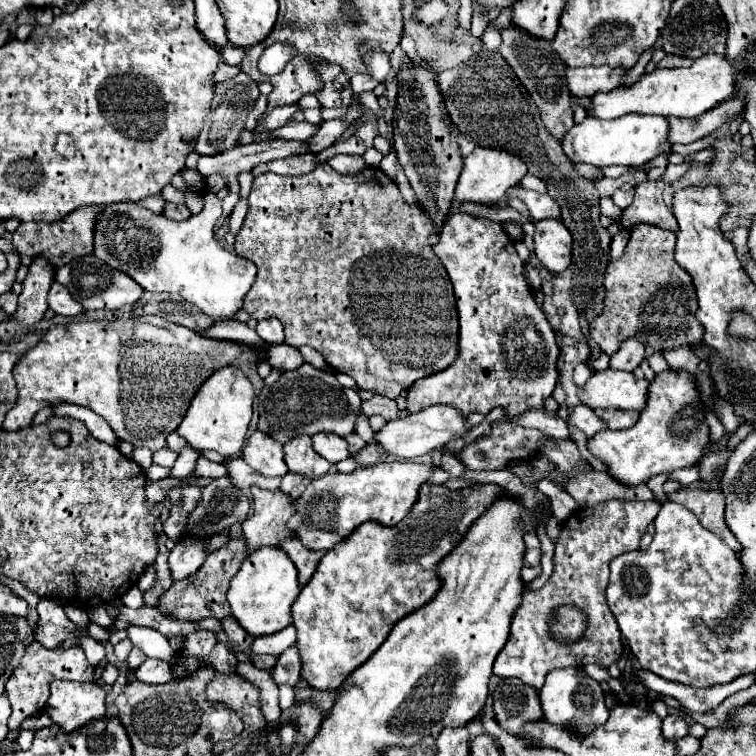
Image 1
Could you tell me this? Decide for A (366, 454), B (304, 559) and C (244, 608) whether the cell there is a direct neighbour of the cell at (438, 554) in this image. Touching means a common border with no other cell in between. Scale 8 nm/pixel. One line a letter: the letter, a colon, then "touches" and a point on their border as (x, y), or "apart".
A: apart
B: touches (315, 569)
C: touches (292, 604)

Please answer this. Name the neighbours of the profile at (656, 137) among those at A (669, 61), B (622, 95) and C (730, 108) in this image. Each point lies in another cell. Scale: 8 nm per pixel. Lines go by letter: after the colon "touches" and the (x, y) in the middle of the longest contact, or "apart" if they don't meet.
A: apart
B: touches (625, 115)
C: touches (667, 133)

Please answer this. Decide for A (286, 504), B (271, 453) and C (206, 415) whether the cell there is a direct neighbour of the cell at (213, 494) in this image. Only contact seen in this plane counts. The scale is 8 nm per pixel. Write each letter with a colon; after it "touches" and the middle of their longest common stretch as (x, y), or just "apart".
A: touches (251, 511)
B: apart
C: apart

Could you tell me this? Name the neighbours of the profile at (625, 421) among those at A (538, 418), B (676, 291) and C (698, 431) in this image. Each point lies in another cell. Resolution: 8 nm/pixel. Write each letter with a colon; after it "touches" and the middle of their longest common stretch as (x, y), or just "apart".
A: apart
B: apart
C: touches (625, 429)

